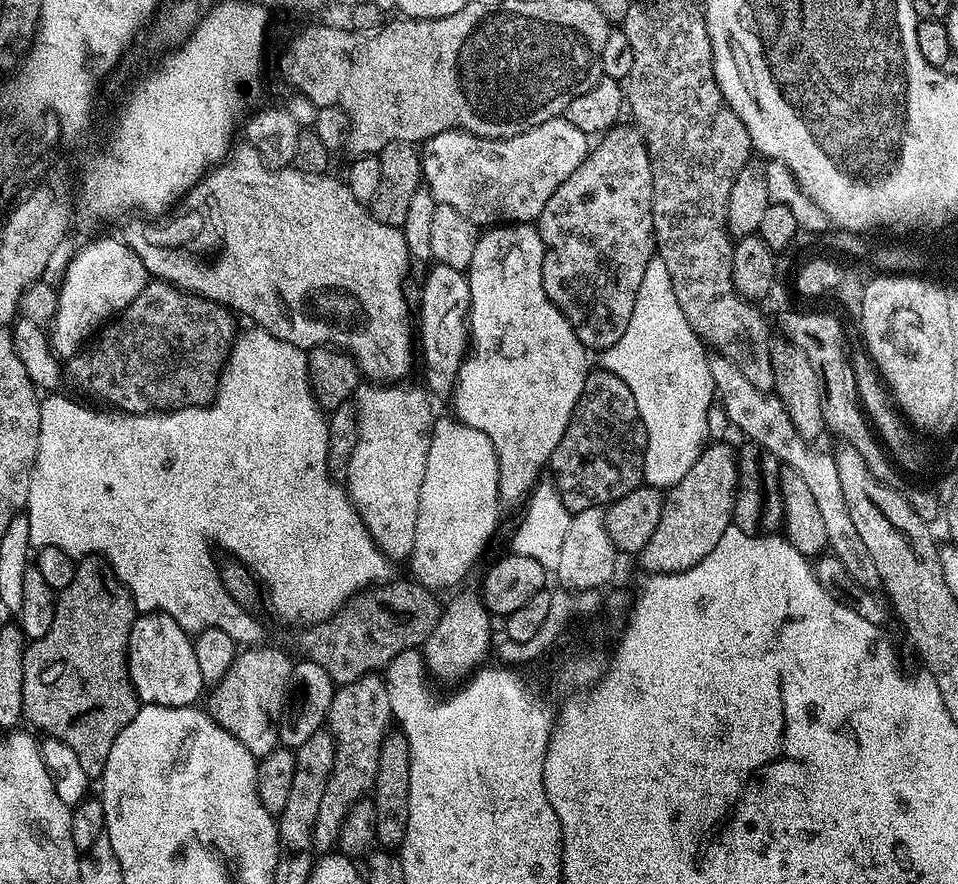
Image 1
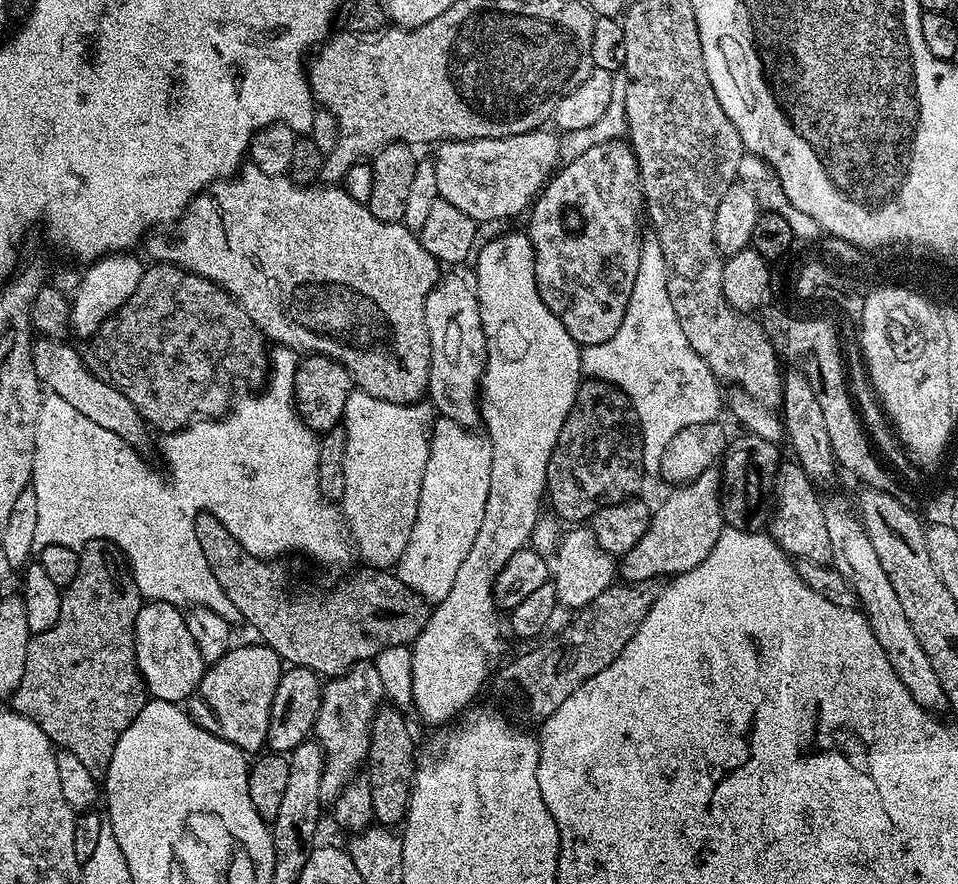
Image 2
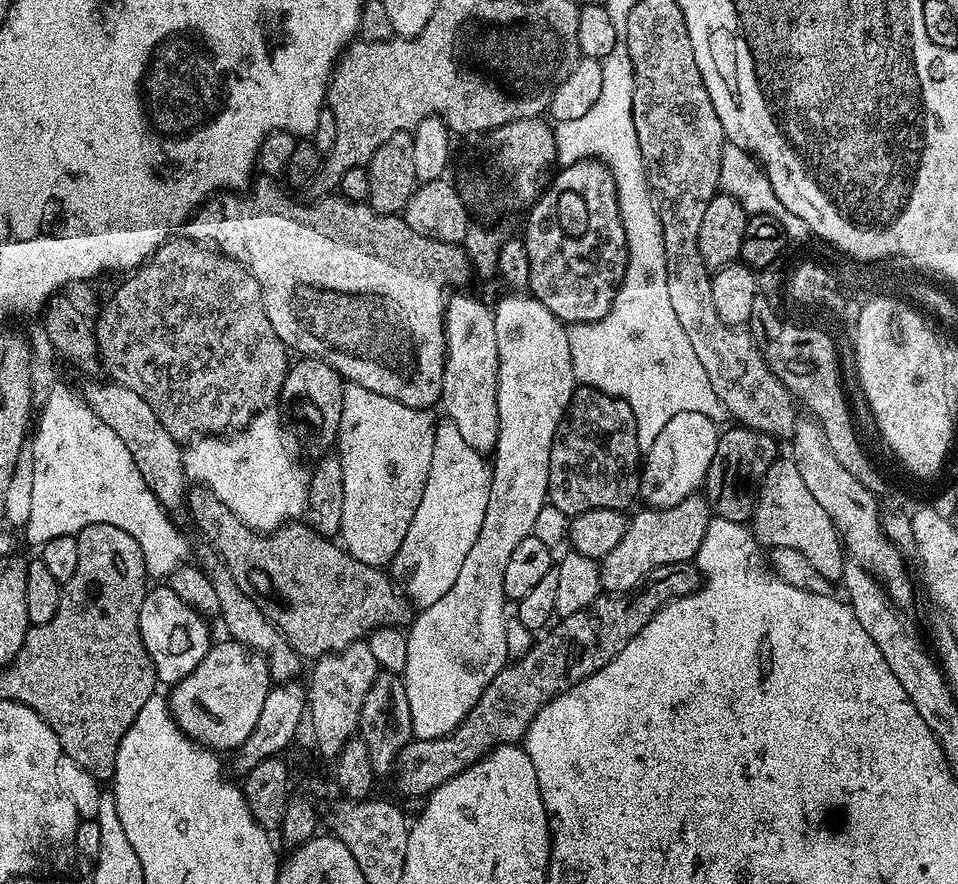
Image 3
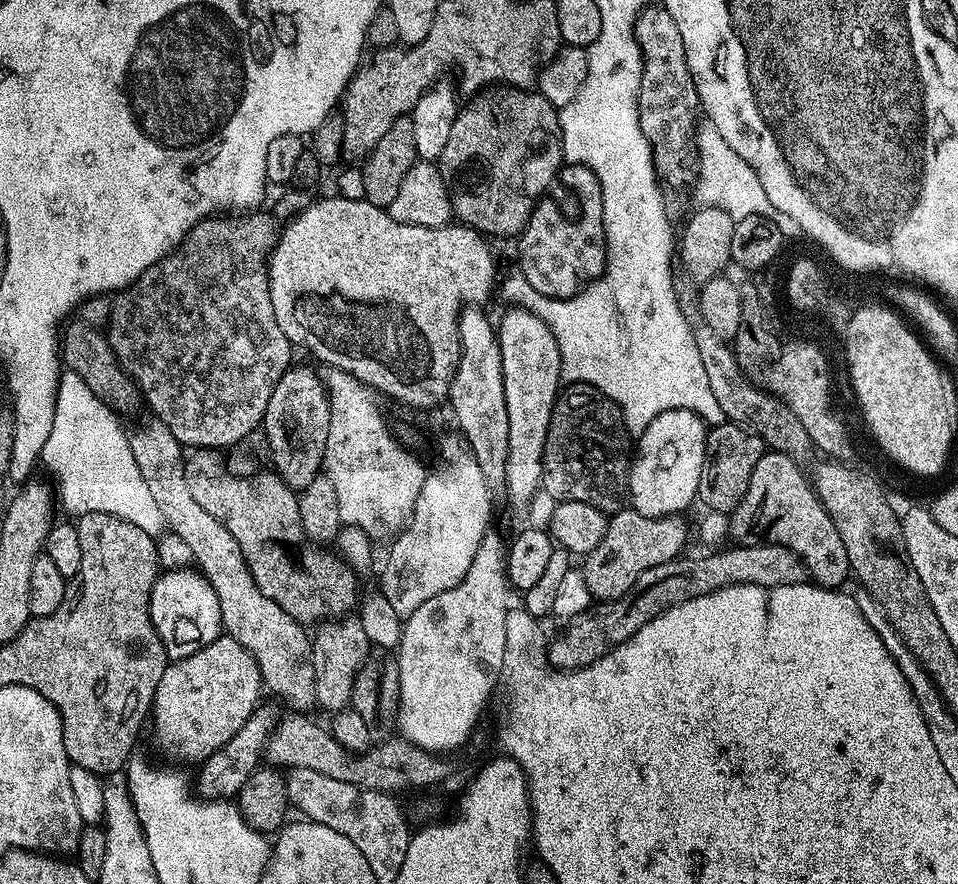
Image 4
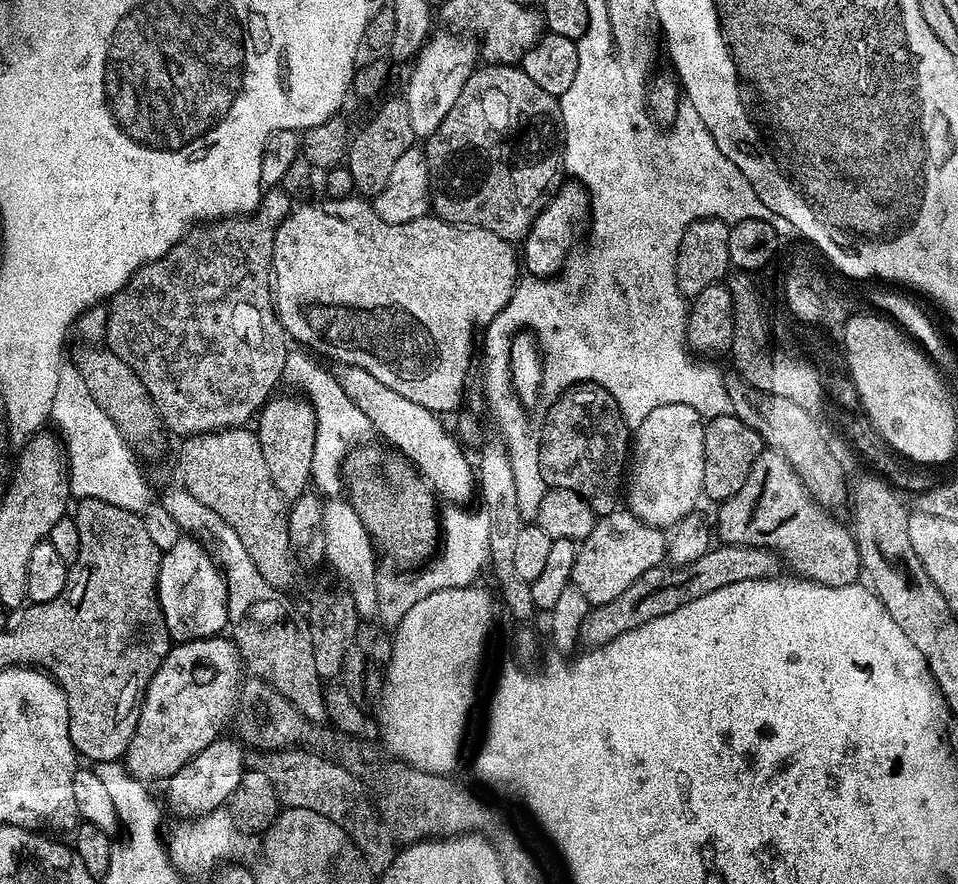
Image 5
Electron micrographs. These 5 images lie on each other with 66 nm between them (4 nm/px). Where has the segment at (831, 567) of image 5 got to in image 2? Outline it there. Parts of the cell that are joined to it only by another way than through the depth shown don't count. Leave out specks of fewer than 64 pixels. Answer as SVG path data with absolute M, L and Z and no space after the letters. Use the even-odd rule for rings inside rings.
M795 462L781 463L776 473L774 505L776 512L770 516L770 535L779 548L784 549L789 557L811 560L814 563L827 565L832 559L830 537L826 531L826 518L822 518L822 496L816 493L817 485Z

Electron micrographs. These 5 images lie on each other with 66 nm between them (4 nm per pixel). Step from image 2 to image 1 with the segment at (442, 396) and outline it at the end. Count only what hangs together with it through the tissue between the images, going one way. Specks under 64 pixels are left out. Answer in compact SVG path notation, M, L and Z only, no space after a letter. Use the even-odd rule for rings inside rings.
M433 263L424 285L420 288L420 316L418 312L418 348L424 351L424 380L429 393L447 397L451 393L456 375L460 369L460 361L466 355L466 325L468 307L470 306L470 288L464 272L454 270L454 266Z

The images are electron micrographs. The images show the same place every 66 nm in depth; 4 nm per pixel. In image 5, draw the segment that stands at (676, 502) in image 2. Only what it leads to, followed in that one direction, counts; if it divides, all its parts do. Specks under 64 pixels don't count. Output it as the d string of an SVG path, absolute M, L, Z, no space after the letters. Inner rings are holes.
M627 510L601 516L587 538L579 541L571 587L582 590L590 606L614 602L614 598L631 590L642 574L665 563L668 541L665 529L650 526Z

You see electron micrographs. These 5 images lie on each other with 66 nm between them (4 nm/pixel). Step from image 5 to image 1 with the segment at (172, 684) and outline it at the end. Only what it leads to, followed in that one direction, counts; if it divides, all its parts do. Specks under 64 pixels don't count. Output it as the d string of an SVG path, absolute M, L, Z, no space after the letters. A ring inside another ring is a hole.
M245 647L225 676L207 693L206 703L212 720L234 734L257 758L270 754L280 744L280 721L286 716L284 695L288 692L288 684L290 688L293 683L293 657L288 657L280 648L264 647Z

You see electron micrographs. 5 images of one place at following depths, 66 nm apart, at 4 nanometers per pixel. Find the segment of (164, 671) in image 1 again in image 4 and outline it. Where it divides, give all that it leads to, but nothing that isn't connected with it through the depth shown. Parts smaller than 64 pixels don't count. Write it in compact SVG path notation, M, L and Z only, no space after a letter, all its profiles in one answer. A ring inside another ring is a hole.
M188 566L164 570L157 575L148 596L148 617L163 651L167 655L169 652L172 660L186 658L222 635L218 598L207 578Z

